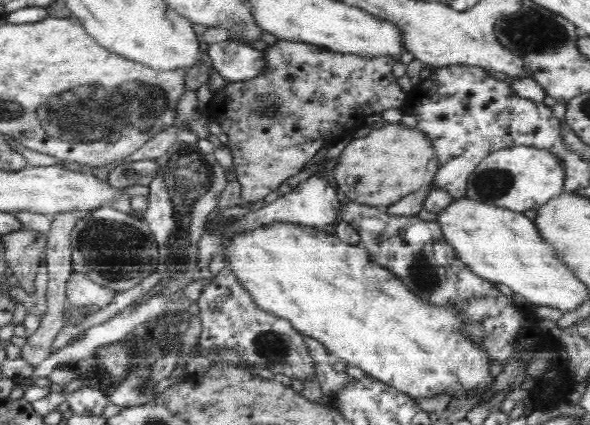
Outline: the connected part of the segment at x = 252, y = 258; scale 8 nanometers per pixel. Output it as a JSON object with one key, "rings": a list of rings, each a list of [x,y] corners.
{"rings":[[[277,222],[268,226],[261,226],[255,231],[250,231],[241,235],[236,235],[225,246],[227,250],[227,268],[232,269],[232,273],[237,276],[254,298],[260,308],[273,312],[276,316],[287,318],[295,330],[308,334],[325,344],[325,347],[333,355],[339,357],[349,366],[358,366],[368,374],[386,384],[392,386],[397,391],[411,396],[412,399],[417,398],[436,398],[436,396],[450,396],[450,399],[460,398],[460,396],[470,396],[470,398],[478,398],[480,406],[486,403],[486,400],[491,401],[496,394],[494,390],[494,382],[498,375],[499,368],[488,354],[487,348],[483,347],[481,340],[471,338],[471,332],[467,331],[467,326],[471,325],[471,318],[467,318],[467,314],[461,312],[461,308],[456,306],[457,302],[448,300],[448,304],[430,304],[420,300],[412,290],[408,290],[408,285],[391,269],[372,261],[371,251],[368,250],[361,242],[352,244],[340,240],[334,232],[330,230],[317,229],[302,224],[291,222]]]}

